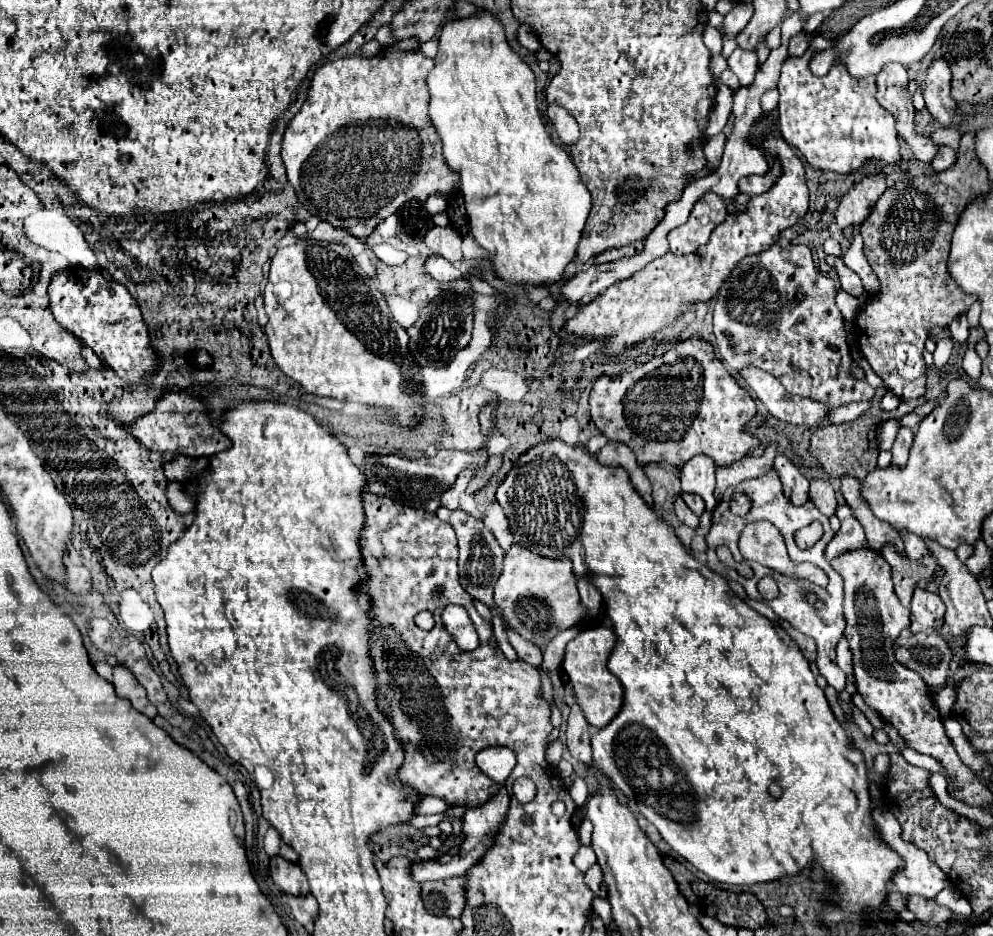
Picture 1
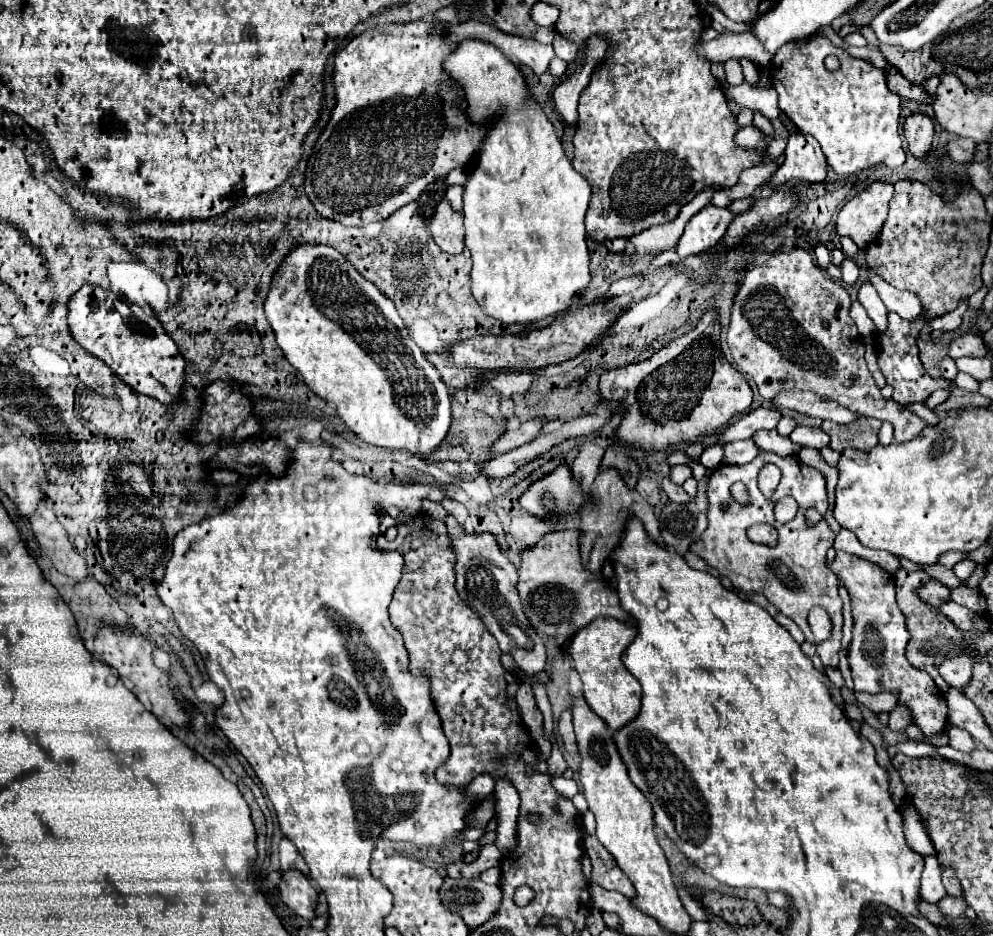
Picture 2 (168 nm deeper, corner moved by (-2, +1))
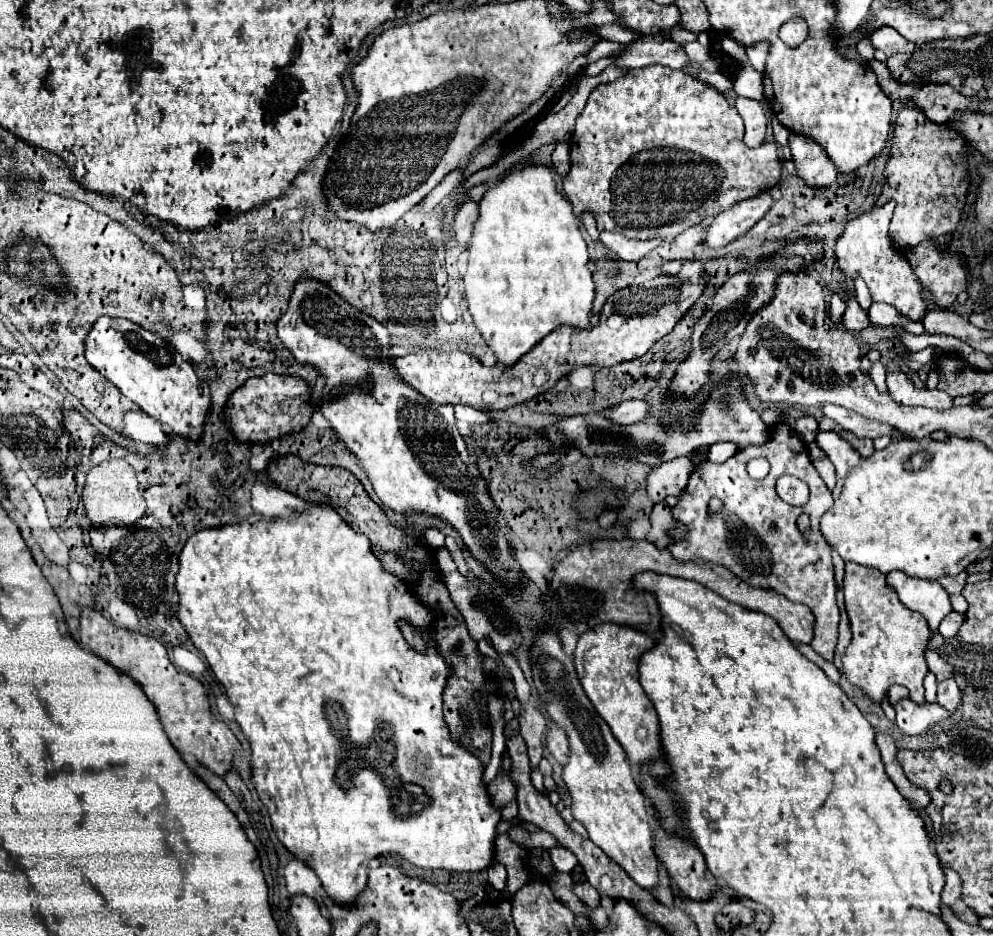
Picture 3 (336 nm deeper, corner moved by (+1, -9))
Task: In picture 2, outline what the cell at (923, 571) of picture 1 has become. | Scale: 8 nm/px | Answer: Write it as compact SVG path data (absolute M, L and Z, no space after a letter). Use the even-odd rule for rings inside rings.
M898 569L894 573L894 583L896 583L896 599L898 599L898 607L904 611L906 615L906 625L908 625L908 631L910 631L910 641L908 641L908 647L906 647L906 659L912 667L916 669L922 669L926 671L934 681L936 685L940 687L942 691L942 677L938 673L938 667L944 659L956 655L956 651L960 651L960 639L962 639L962 631L956 629L952 625L952 621L948 621L940 609L936 607L930 607L926 605L918 595L916 591L930 581L930 575L926 571L906 571L906 569Z

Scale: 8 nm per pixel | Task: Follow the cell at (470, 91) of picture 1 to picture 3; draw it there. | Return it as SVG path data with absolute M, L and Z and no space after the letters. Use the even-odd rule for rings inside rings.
M531 165L513 169L505 179L491 185L479 201L479 221L473 225L469 243L469 263L463 275L465 297L473 323L481 331L489 349L493 349L501 365L515 365L531 351L545 335L561 325L587 329L591 327L593 309L593 279L589 271L587 243L579 231L567 197L555 189L553 167Z

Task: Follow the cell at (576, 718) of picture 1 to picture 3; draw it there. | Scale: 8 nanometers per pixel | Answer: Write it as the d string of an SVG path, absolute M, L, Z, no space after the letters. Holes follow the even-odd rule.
M559 727L549 729L547 749L561 765L565 765L565 761L569 761L569 743L567 743L567 737L565 737L563 729L559 729Z

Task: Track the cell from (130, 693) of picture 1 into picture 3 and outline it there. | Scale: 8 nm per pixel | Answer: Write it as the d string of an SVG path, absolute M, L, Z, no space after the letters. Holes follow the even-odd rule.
M97 607L81 609L79 633L83 647L89 647L95 655L129 673L137 683L143 685L147 697L155 701L159 719L179 753L191 755L197 763L213 771L217 777L225 777L233 769L233 753L241 751L241 743L237 741L233 731L211 713L205 687L195 677L171 663L167 647L163 643L155 641L151 635L115 627L101 615Z

